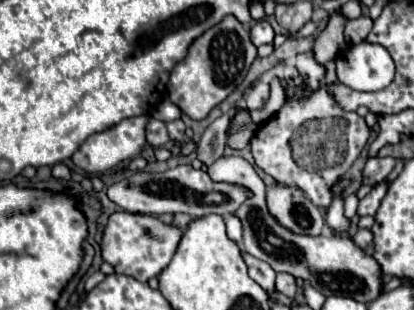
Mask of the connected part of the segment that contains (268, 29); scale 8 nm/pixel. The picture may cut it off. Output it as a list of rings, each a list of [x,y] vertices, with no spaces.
[[[266,19],[256,21],[254,27],[250,29],[250,39],[252,39],[252,43],[254,43],[256,47],[260,47],[262,43],[272,43],[272,39],[274,39],[274,29],[272,29],[272,25],[270,25]]]

